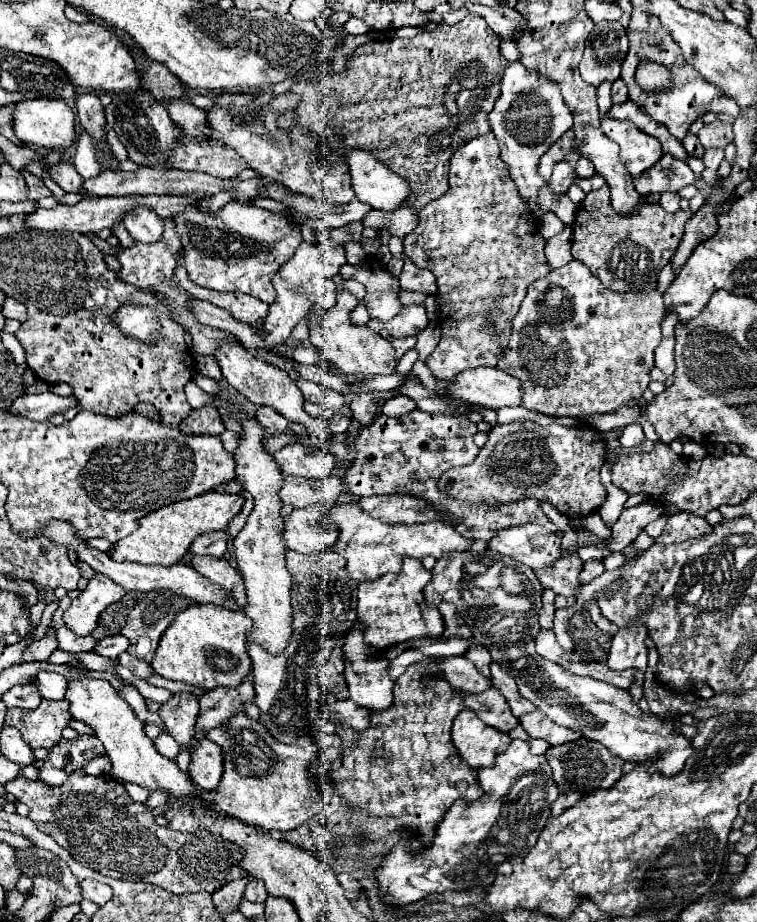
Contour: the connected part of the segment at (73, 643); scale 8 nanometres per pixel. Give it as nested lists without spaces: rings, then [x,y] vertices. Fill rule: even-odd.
[[[61,627],[57,631],[57,643],[59,649],[69,653],[91,653],[97,647],[97,641],[93,637],[77,637],[67,627]]]

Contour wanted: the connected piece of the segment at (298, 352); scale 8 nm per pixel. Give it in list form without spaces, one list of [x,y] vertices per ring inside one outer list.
[[[297,347],[293,351],[293,359],[297,363],[303,363],[303,365],[317,365],[321,361],[321,355],[315,351],[315,347]]]

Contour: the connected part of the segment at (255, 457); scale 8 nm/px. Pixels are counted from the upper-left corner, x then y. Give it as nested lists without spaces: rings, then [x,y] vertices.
[[[243,419],[243,433],[235,453],[235,471],[237,479],[243,483],[243,489],[253,495],[255,507],[247,519],[247,525],[233,541],[233,549],[247,587],[249,605],[245,607],[245,613],[255,621],[255,627],[247,637],[265,645],[269,651],[281,651],[291,637],[291,573],[285,567],[287,545],[281,537],[283,519],[279,515],[281,499],[277,495],[283,483],[283,475],[275,463],[275,457],[261,445],[265,437],[267,433],[255,419]]]

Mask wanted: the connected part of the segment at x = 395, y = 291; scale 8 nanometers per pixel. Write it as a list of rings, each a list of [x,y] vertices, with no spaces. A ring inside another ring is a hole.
[[[379,263],[363,265],[363,267],[353,267],[353,265],[343,265],[341,267],[343,279],[355,279],[365,285],[367,295],[363,299],[369,317],[375,317],[379,321],[389,321],[399,311],[403,309],[403,303],[399,301],[399,281],[397,277],[389,275]]]

